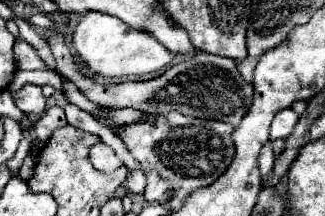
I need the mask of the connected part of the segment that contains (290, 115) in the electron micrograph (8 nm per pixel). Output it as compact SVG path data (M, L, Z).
M293 109L279 111L271 123L271 141L279 139L279 137L289 137L297 119L299 119L299 115Z

